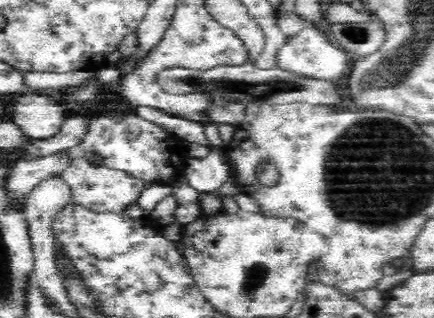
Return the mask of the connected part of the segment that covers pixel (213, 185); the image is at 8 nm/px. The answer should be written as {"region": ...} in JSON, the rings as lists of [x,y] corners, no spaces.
{"region":[[[216,147],[210,150],[204,159],[188,157],[182,167],[181,180],[201,195],[218,191],[230,177],[228,165],[222,158],[224,149]]]}

